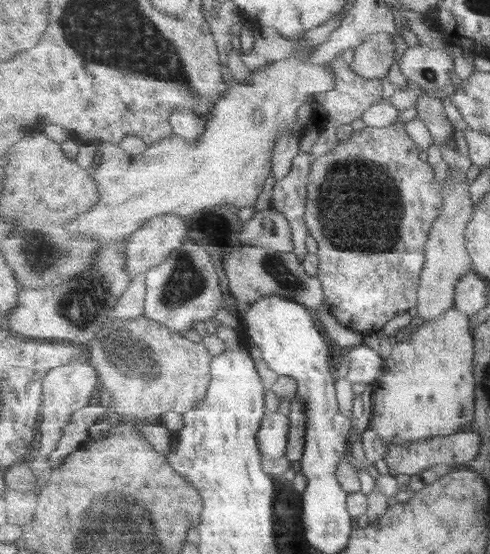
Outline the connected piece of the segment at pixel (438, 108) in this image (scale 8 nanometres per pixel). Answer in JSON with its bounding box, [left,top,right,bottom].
[415,94,455,144]

